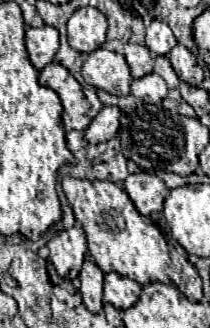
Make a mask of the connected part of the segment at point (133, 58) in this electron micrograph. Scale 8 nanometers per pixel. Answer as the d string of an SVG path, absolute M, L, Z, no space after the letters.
M127 44L125 46L125 60L131 68L131 76L135 80L147 76L153 72L153 64L155 60L151 58L151 52L145 48L145 46L139 46L139 44Z

